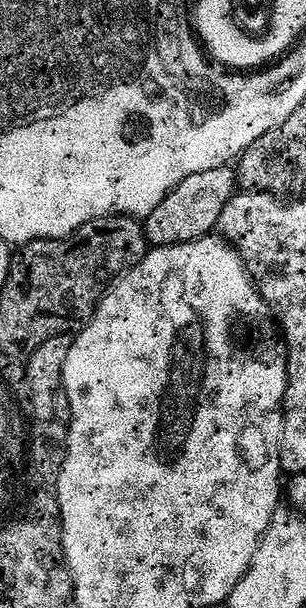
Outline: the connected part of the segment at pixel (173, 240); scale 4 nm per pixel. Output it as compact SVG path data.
M226 165L215 169L203 169L203 173L191 173L191 177L183 177L151 209L149 215L144 216L146 244L155 247L170 247L180 243L190 243L210 234L219 221L219 213L223 213L223 205L235 194L235 171Z

